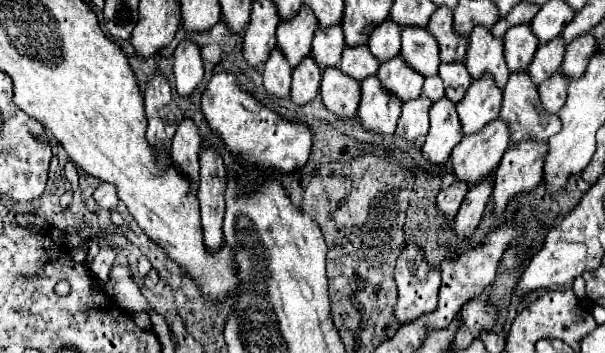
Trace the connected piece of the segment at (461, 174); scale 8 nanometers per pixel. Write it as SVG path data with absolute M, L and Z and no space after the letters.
M498 118L488 124L484 132L478 132L476 136L466 136L454 146L450 154L452 172L458 182L464 182L472 188L492 176L506 150L508 126Z

